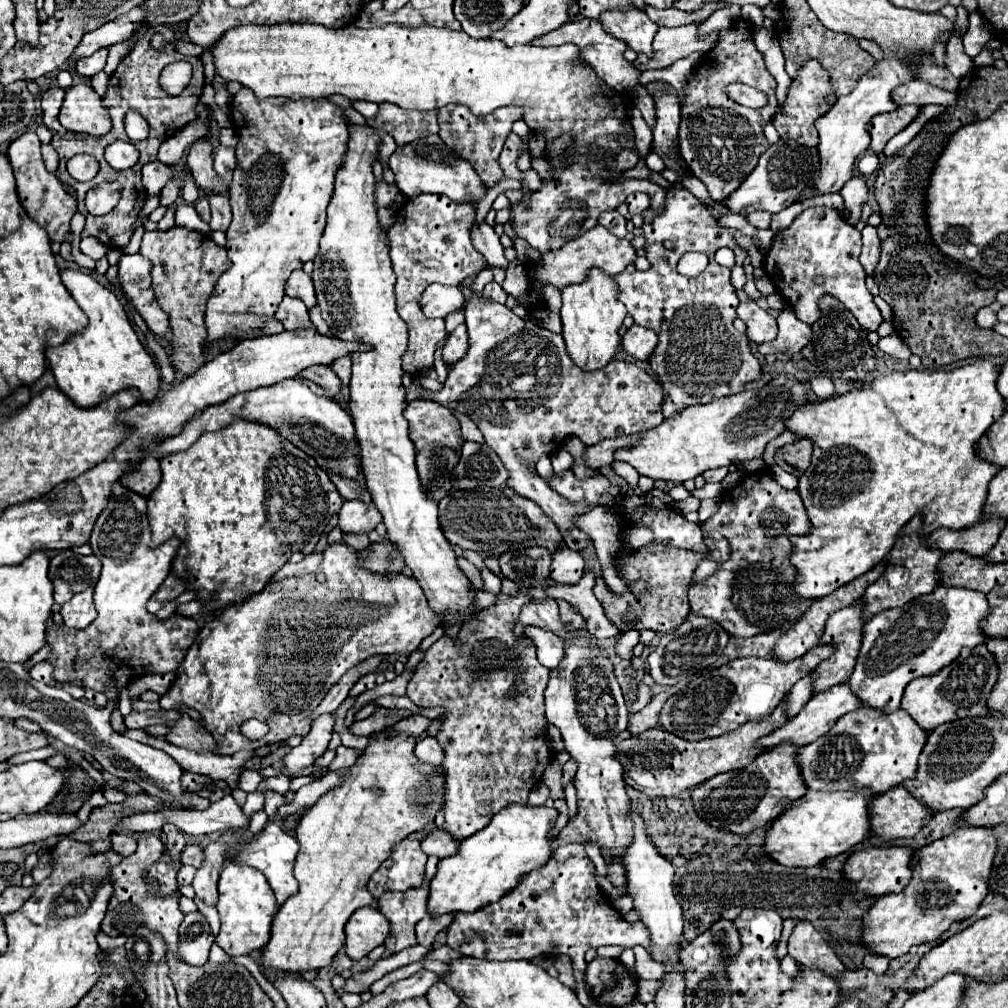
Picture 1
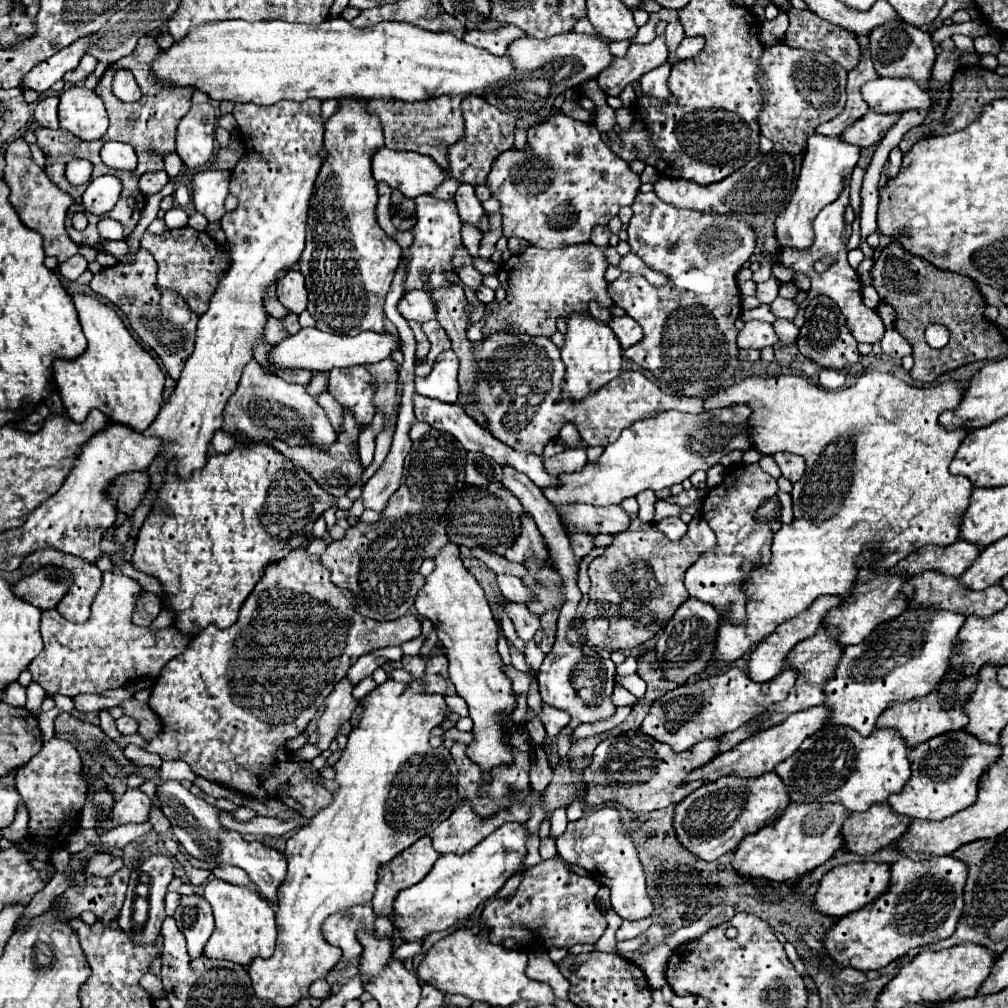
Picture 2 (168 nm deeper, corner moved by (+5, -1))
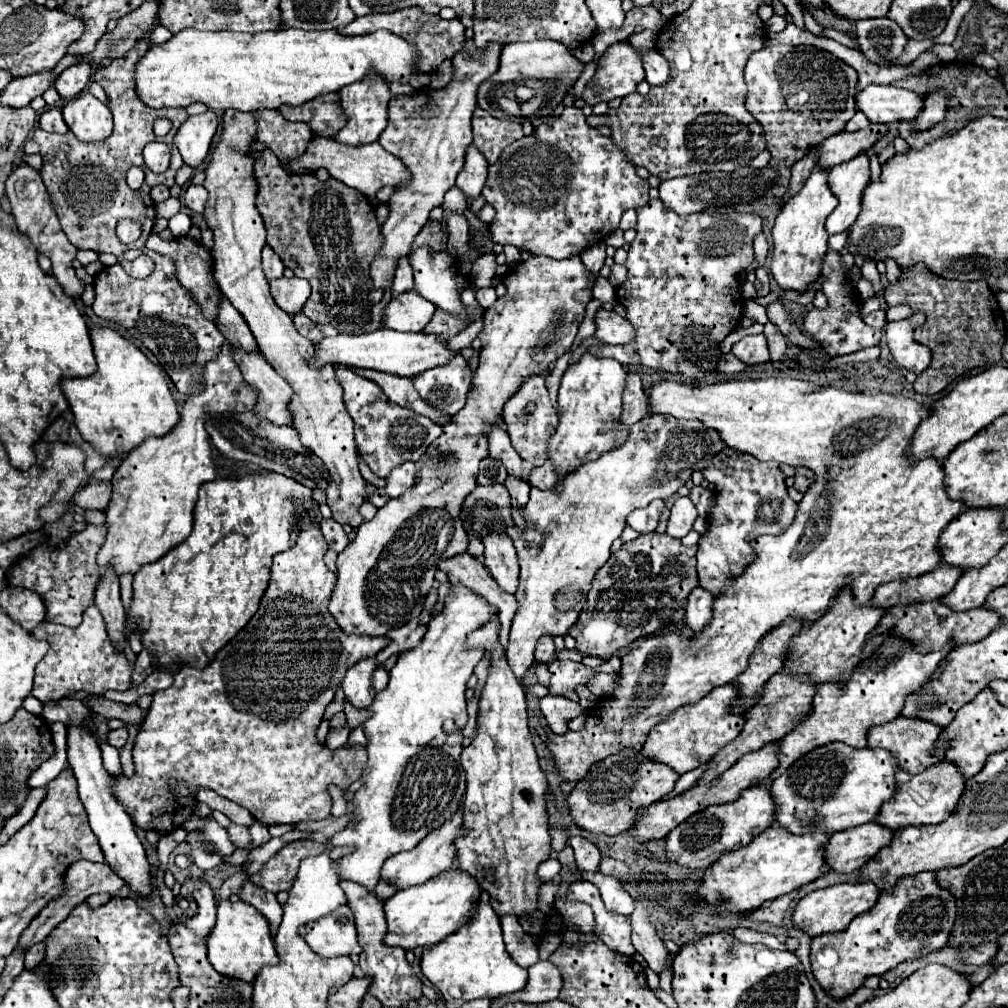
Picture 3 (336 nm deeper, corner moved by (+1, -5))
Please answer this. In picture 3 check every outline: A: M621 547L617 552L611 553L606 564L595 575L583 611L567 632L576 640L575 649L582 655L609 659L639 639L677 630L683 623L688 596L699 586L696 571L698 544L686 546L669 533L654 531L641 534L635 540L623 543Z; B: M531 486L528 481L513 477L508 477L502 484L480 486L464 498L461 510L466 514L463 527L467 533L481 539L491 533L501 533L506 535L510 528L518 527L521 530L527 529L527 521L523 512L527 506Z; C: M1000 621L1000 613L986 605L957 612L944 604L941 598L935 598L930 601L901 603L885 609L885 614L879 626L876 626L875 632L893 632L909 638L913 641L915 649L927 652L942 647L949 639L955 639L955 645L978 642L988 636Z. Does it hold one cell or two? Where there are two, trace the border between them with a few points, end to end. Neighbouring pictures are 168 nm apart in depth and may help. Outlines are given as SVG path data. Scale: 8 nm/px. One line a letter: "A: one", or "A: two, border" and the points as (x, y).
A: one
B: two, border (503, 483), (509, 495), (510, 515), (515, 526)
C: one

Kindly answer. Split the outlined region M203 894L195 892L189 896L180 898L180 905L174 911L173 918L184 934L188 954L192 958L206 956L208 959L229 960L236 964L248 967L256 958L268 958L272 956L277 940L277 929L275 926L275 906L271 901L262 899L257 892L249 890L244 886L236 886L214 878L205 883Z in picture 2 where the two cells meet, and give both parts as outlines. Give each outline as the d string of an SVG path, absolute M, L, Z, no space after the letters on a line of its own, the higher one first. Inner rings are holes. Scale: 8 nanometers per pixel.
M214 878L205 883L204 899L213 908L214 931L203 950L208 959L229 960L248 967L256 958L272 956L277 940L275 926L275 906L271 901L262 899L257 892L244 886L236 886Z
M199 892L189 896L183 895L180 898L180 905L174 911L173 918L184 934L188 954L192 958L200 958L214 931L215 918L212 906Z

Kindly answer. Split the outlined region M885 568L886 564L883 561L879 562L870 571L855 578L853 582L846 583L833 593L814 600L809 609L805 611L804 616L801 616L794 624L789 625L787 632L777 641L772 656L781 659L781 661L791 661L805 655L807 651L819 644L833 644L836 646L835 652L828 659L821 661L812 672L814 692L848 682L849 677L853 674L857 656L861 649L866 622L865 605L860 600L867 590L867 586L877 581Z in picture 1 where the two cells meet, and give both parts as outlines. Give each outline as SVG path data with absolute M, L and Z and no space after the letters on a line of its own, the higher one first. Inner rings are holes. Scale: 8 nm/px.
M883 561L879 562L878 565L875 565L870 571L855 578L853 582L846 583L836 589L836 591L833 591L833 593L814 600L809 609L805 611L804 616L801 616L794 624L789 625L787 632L777 641L772 656L781 659L781 661L791 661L817 647L817 645L820 644L820 639L829 616L832 615L832 613L838 612L839 609L847 608L848 605L857 602L857 600L861 600L867 590L867 586L877 581L877 578L885 571L885 568L886 564Z
M857 600L857 602L848 605L847 608L839 609L838 612L832 613L829 616L820 639L820 644L833 644L836 646L836 650L828 659L821 661L812 672L814 692L823 691L832 688L833 685L848 682L849 677L853 674L865 628L866 618L864 611L864 603Z

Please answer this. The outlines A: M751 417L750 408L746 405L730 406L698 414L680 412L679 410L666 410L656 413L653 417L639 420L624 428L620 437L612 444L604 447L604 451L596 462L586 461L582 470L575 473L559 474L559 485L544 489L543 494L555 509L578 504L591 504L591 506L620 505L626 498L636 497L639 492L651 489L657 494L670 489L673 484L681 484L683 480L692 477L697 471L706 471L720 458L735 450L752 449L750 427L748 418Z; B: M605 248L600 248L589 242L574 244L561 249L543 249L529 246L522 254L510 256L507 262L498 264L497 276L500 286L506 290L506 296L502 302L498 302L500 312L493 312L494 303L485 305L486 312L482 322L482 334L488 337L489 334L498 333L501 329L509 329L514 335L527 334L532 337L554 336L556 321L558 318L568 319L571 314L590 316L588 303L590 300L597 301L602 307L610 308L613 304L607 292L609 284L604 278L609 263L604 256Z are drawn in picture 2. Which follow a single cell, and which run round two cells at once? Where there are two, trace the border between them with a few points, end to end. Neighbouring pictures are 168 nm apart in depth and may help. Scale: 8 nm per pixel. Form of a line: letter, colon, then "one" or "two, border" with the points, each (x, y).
A: one
B: one

